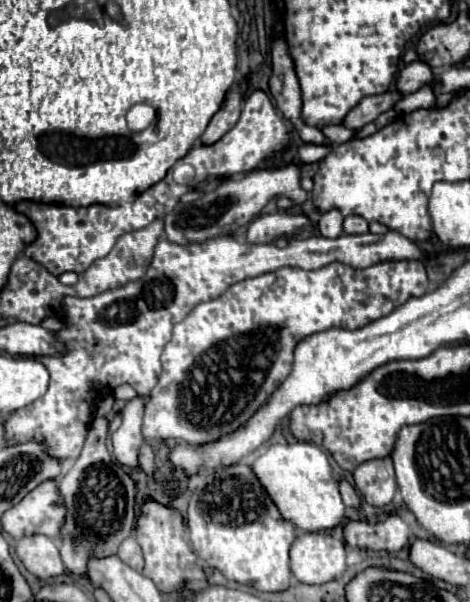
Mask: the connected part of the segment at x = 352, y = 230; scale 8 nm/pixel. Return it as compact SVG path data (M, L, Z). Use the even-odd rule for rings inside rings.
M347 216L343 222L343 228L347 234L365 234L369 232L369 222L361 216Z

